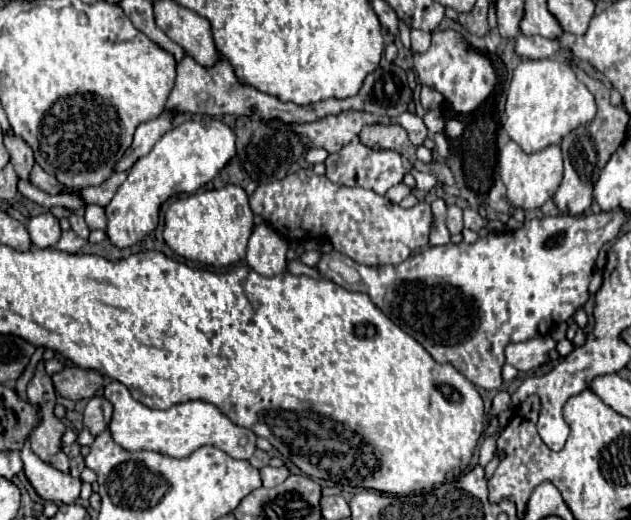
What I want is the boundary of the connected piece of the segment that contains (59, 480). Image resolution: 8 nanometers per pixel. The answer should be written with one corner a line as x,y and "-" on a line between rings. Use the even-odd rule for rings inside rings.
25,444
21,450
21,460
25,466
25,476
35,488
35,492
45,502
55,504
71,504
77,500
81,490
81,480
73,478
71,474
59,472
57,468
43,462
37,454
33,454
31,446

